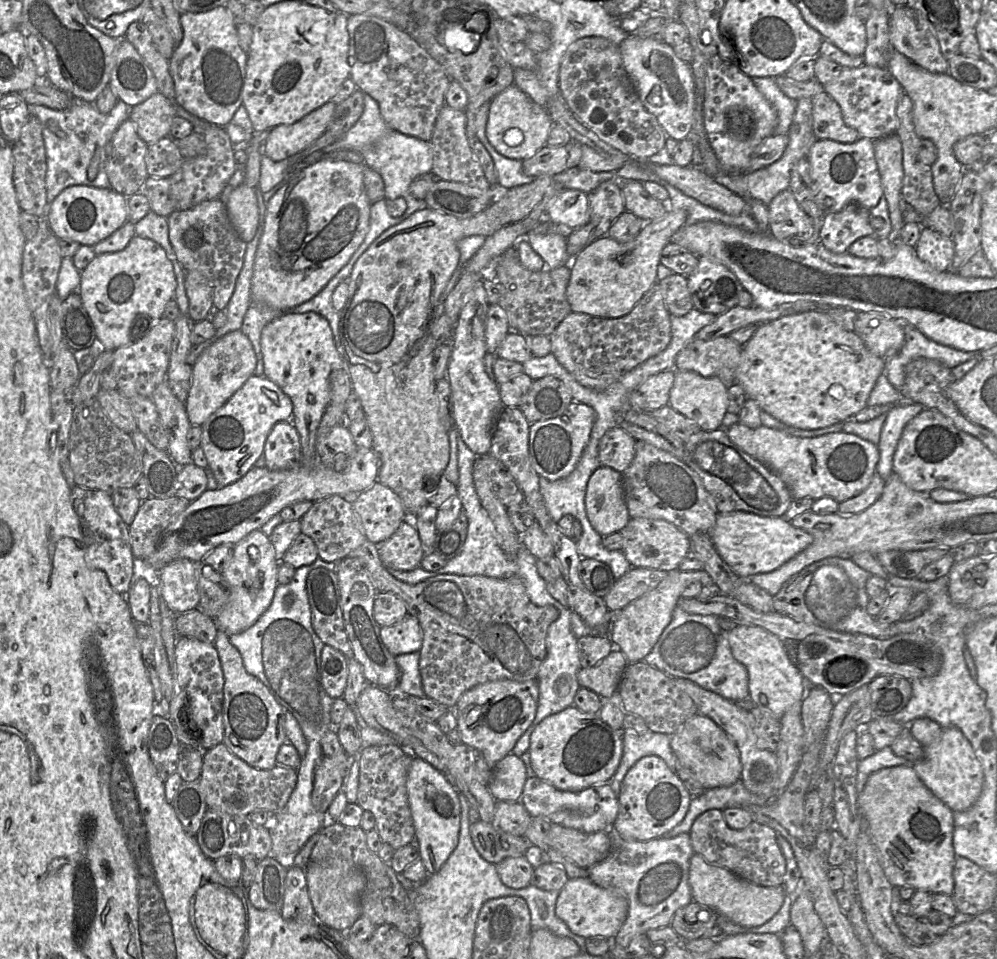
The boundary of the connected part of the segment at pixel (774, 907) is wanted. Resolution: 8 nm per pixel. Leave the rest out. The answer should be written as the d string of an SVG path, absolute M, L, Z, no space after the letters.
M694 853L690 859L689 885L693 901L713 908L720 916L724 916L733 923L744 927L758 927L768 922L780 910L786 895L782 885L765 887L753 884L725 867L711 864L697 853Z

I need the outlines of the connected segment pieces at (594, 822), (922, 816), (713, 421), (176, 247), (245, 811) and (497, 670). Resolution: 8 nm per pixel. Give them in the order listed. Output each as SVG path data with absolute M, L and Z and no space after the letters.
M537 777L526 780L520 802L532 818L541 817L551 824L585 833L612 832L619 810L619 799L610 783L595 785L580 792L564 792Z
M911 764L886 767L870 774L864 789L857 795L857 807L868 824L880 866L892 886L952 895L956 858L953 849L953 811L925 786Z
M675 371L675 380L670 390L669 406L694 421L704 431L721 427L728 407L728 387L718 377L703 377L693 371Z
M220 198L205 201L167 217L169 239L177 260L185 271L197 270L211 283L214 311L223 311L233 295L244 264L246 243L230 221L225 202Z
M221 742L204 751L198 781L205 795L207 808L219 809L233 816L248 816L256 810L266 810L272 814L279 812L287 804L297 783L297 770L278 764L267 770L254 768Z
M368 540L348 556L356 557L362 562L378 592L392 592L399 596L407 606L408 615L418 619L423 632L419 671L426 697L454 711L462 694L479 684L497 680L525 682L537 679L546 657L548 627L558 618L559 611L552 605L533 604L519 577L438 574L412 585L399 581L390 574L379 558L377 545Z

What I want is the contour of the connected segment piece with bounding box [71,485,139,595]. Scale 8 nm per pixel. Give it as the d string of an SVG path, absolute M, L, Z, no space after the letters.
M76 485L71 489L71 501L84 536L87 565L105 572L112 588L126 595L139 568L132 553L129 526L116 511L111 494Z

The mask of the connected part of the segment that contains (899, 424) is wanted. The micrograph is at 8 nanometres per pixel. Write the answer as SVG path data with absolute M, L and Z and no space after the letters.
M902 401L886 414L878 444L880 458L876 467L876 473L885 481L893 473L893 456L905 426L923 410L920 404Z

